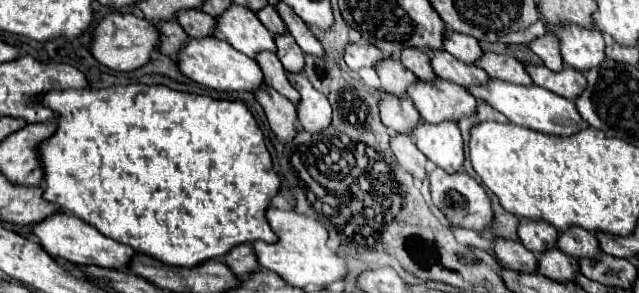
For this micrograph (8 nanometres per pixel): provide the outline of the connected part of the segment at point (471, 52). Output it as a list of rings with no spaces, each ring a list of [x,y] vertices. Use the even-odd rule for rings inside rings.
[[[450,29],[446,31],[444,49],[466,65],[476,65],[476,61],[482,59],[482,55],[484,55],[484,49],[480,47],[478,39],[470,37],[470,35],[460,35]]]

